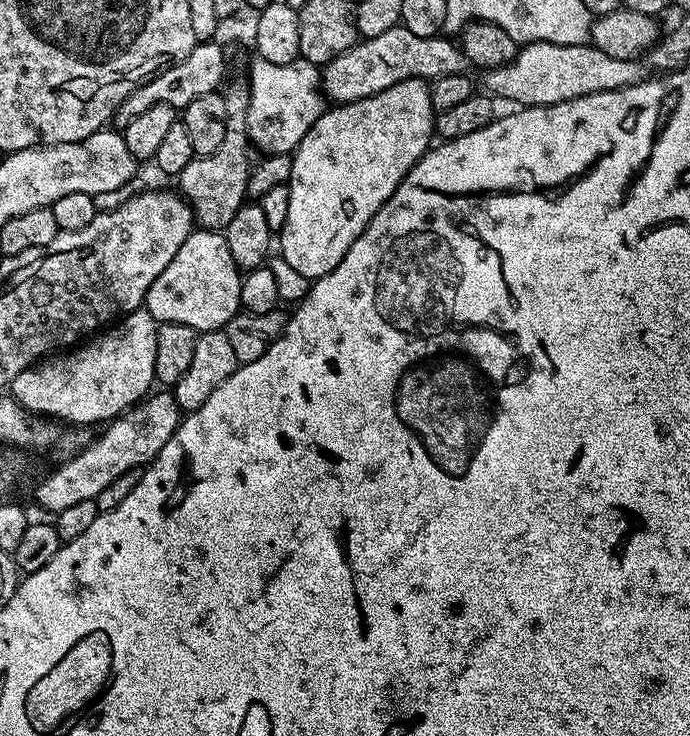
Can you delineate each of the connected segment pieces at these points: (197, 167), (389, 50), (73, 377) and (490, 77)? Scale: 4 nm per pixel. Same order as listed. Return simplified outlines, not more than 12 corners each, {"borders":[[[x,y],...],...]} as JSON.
{"borders":[[[249,81],[223,85],[226,134],[178,177],[195,223],[223,230],[248,196]],[[403,26],[323,65],[323,95],[370,98],[403,80],[467,73],[448,38]],[[141,306],[22,370],[11,399],[72,426],[111,422],[156,380]],[[591,42],[525,44],[483,73],[493,97],[540,108],[649,79]]]}

